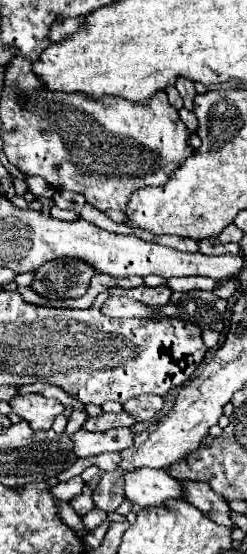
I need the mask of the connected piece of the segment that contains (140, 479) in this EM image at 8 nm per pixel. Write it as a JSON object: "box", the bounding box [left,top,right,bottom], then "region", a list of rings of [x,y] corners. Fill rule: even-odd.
{"box":[124,468,182,506],"region":[[[136,468],[124,474],[124,496],[138,506],[162,506],[168,498],[182,498],[182,484],[166,470]]]}

